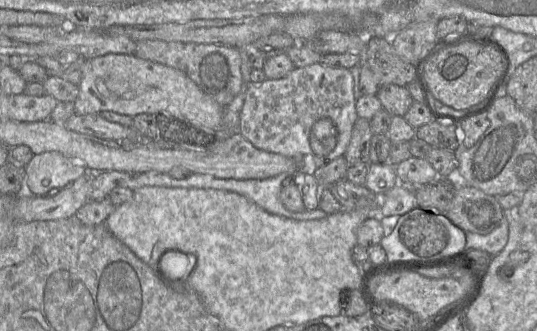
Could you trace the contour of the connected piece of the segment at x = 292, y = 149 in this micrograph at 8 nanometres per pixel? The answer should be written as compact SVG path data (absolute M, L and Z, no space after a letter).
M315 63L295 67L280 79L250 84L239 132L256 148L299 161L305 172L314 173L316 168L344 156L357 119L350 70Z

